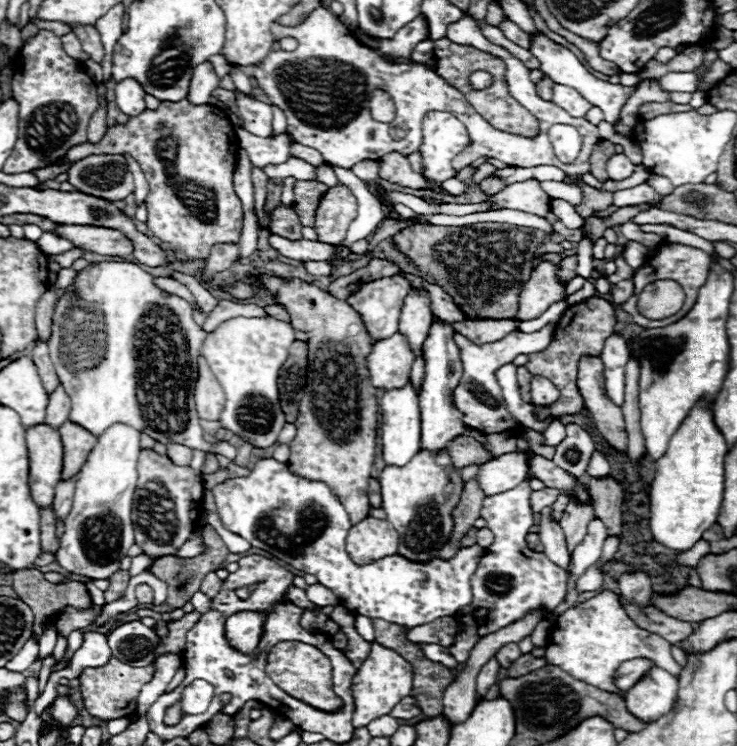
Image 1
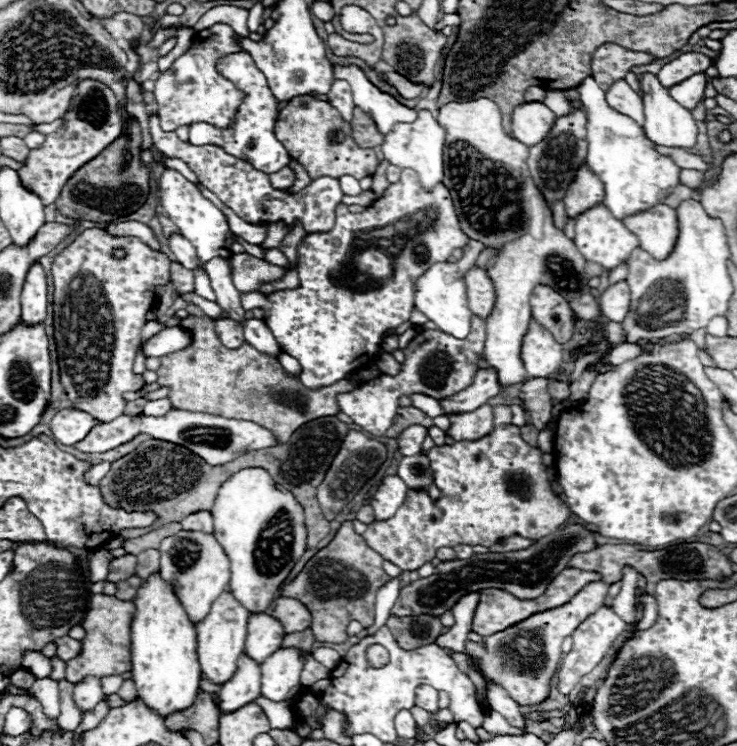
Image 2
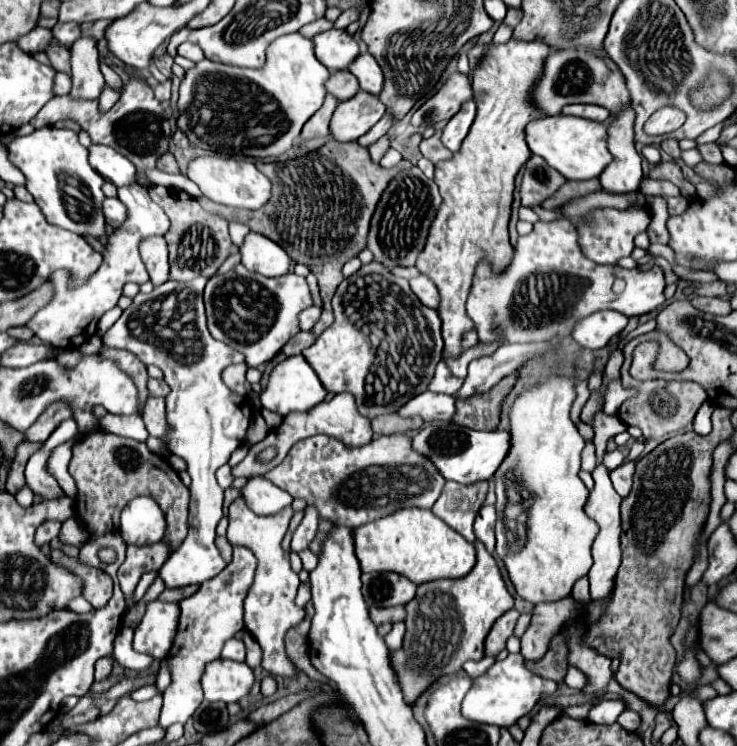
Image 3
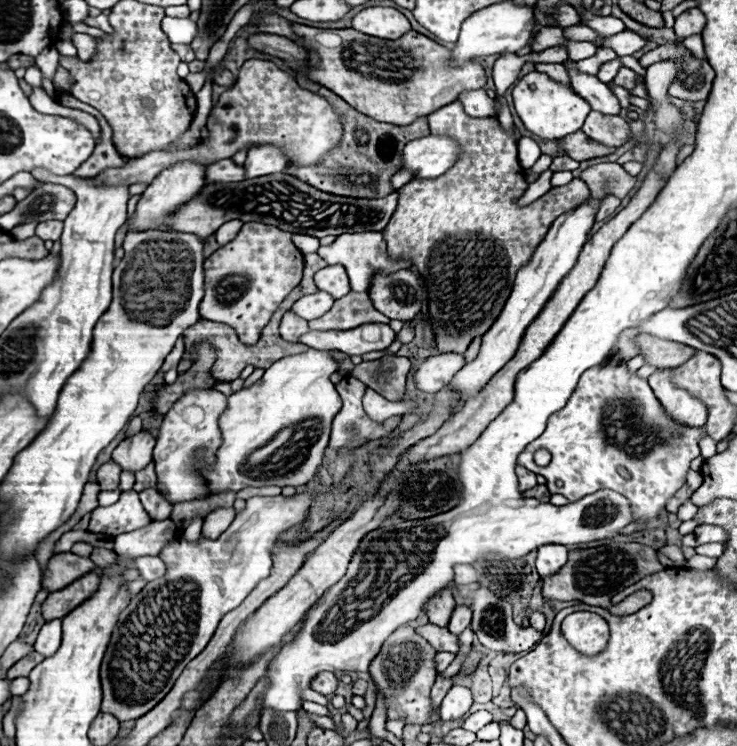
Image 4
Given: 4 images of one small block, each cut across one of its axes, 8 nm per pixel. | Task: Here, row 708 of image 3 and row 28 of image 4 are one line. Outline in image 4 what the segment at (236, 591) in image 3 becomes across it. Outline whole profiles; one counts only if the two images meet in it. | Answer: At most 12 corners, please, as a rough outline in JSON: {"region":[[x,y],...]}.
{"region":[[164,18],[172,44],[190,44],[196,36],[192,18]]}

